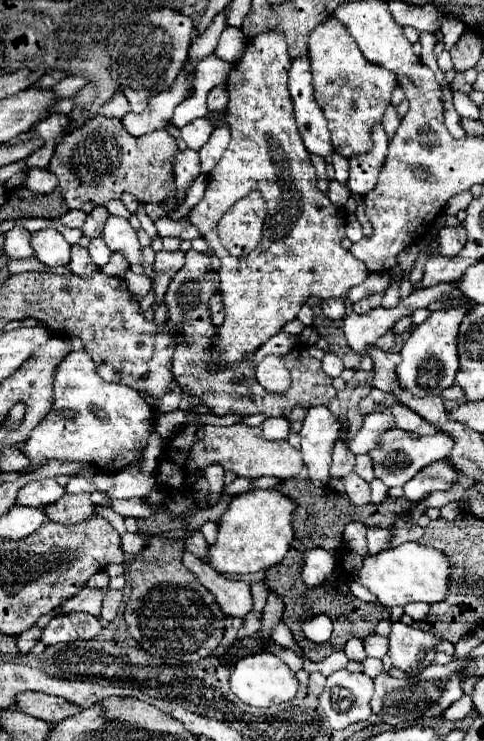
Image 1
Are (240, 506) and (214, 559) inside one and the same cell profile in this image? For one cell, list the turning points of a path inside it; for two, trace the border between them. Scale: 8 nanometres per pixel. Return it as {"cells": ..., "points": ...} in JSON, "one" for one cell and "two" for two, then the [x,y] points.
{"cells":"one","points":[[228,531]]}

